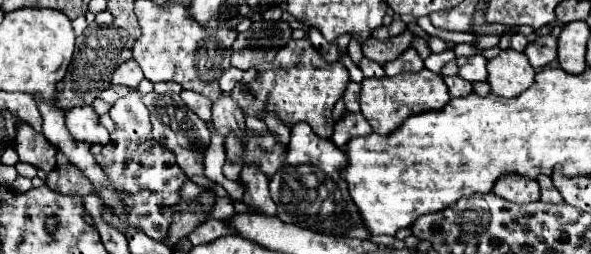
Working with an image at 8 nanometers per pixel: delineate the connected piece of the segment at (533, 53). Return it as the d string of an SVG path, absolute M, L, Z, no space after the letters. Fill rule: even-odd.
M553 35L537 37L535 41L531 41L527 45L525 55L529 57L529 63L535 69L541 69L541 67L549 65L551 61L557 59L557 37L553 37Z

